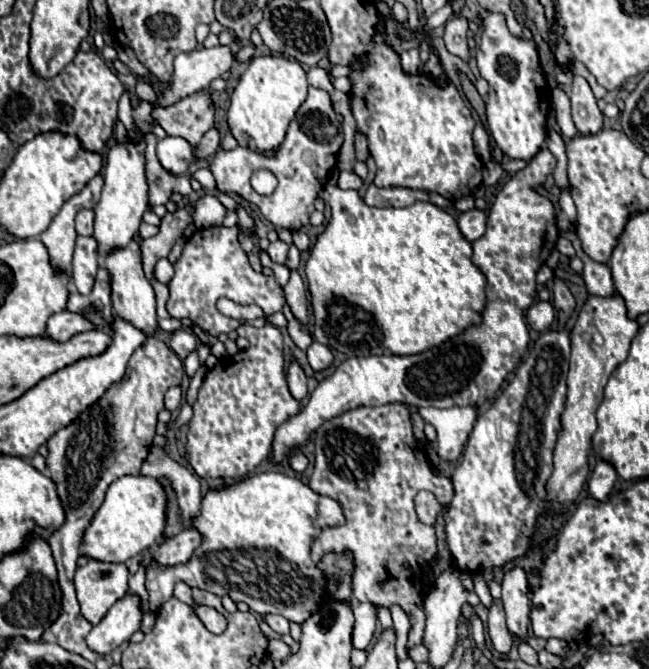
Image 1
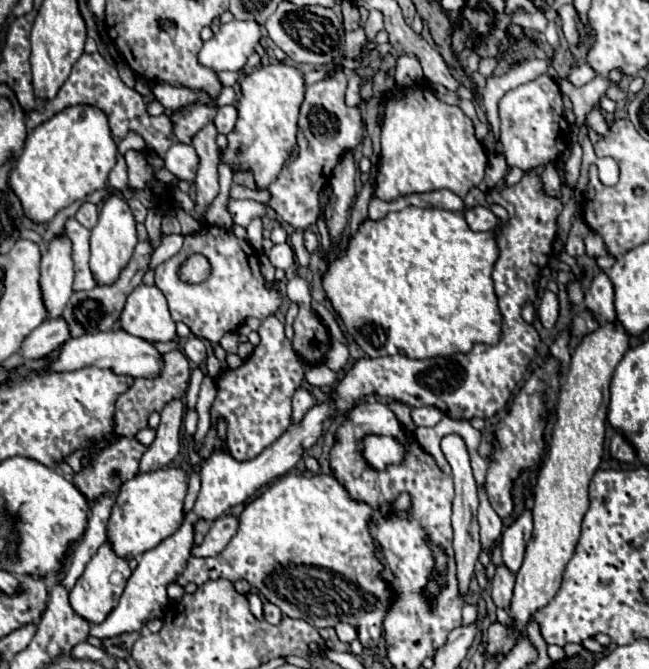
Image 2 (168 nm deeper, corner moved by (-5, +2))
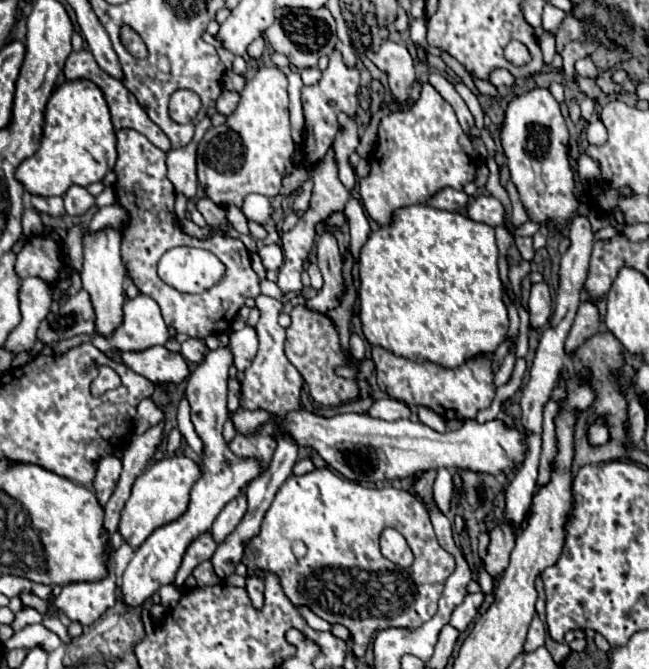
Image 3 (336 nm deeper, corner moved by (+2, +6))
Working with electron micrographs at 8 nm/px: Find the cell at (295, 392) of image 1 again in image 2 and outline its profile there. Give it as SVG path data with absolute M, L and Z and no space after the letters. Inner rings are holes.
M300 386L300 388L294 392L294 398L292 398L292 408L294 408L294 412L292 412L292 422L300 422L302 416L306 414L306 410L308 410L310 406L314 406L314 398L312 398L312 394L310 394L306 388Z

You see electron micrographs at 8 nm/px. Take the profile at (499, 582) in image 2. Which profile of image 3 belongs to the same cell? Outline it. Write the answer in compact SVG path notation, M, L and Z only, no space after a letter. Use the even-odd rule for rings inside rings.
M499 520L499 524L489 532L491 542L487 548L487 556L483 558L487 572L497 578L505 572L509 564L509 554L515 546L515 530L507 520Z

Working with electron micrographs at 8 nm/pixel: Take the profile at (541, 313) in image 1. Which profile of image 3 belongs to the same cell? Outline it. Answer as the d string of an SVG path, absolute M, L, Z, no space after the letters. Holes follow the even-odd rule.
M545 282L531 286L529 296L529 326L531 328L543 328L549 322L551 316L551 294Z

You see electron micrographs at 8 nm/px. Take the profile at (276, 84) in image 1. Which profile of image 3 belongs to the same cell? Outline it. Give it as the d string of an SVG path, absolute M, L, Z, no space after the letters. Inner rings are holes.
M259 68L255 78L251 78L243 92L237 110L227 118L225 126L215 128L215 136L203 136L197 144L197 176L201 178L201 188L217 206L243 206L243 198L251 192L263 196L277 196L281 190L281 180L285 164L295 152L295 142L291 138L289 126L289 94L287 78L279 68Z

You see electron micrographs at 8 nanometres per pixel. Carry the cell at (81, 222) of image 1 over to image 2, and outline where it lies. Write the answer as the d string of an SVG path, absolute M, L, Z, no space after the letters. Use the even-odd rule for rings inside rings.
M84 202L84 204L78 208L78 212L76 212L74 218L76 218L82 226L86 226L86 228L94 228L96 222L98 222L98 206L92 204L92 202Z

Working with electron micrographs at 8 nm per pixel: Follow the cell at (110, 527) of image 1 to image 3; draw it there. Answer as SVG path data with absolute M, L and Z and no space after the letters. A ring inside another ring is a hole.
M173 456L173 458L165 458L155 462L153 466L149 466L145 470L145 474L141 474L131 490L131 496L121 512L121 522L119 522L119 532L125 538L127 544L131 544L133 548L141 546L149 534L163 526L169 524L173 520L177 520L189 504L189 490L195 484L195 480L201 476L201 468L199 464L189 458L189 456Z

